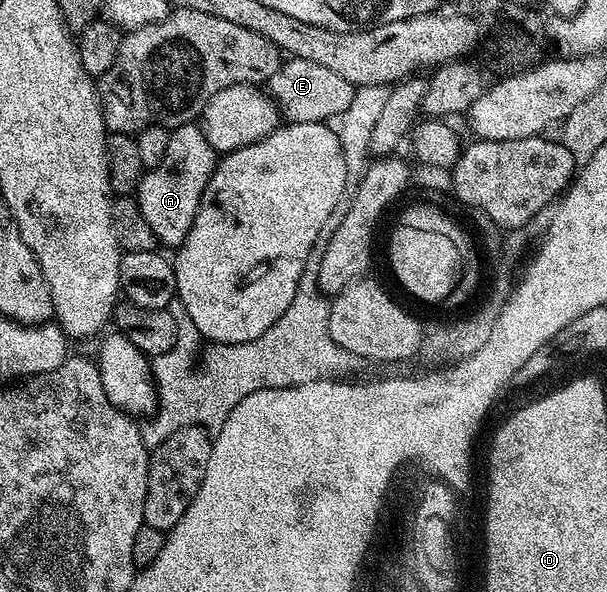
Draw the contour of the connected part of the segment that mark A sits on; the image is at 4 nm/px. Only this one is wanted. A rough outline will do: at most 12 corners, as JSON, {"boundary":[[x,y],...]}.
{"boundary":[[198,124],[170,130],[169,151],[137,200],[160,246],[189,235],[217,164]]}

